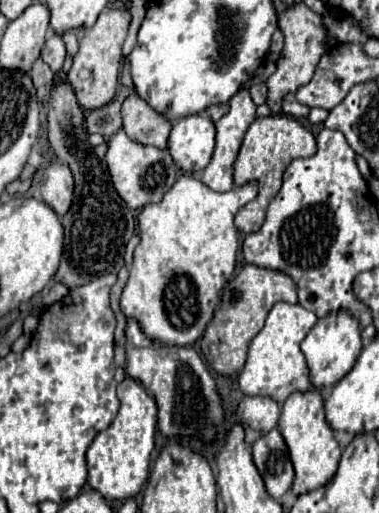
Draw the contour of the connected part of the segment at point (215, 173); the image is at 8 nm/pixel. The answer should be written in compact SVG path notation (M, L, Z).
M239 91L239 95L233 95L229 99L229 113L223 115L215 127L217 127L217 145L215 145L215 153L211 157L211 163L203 169L203 175L201 175L201 181L205 185L209 185L211 189L215 191L231 191L233 189L233 163L237 159L237 153L239 153L239 147L243 143L243 135L245 131L249 129L249 125L255 121L255 109L257 105L251 101L249 97L249 91Z

